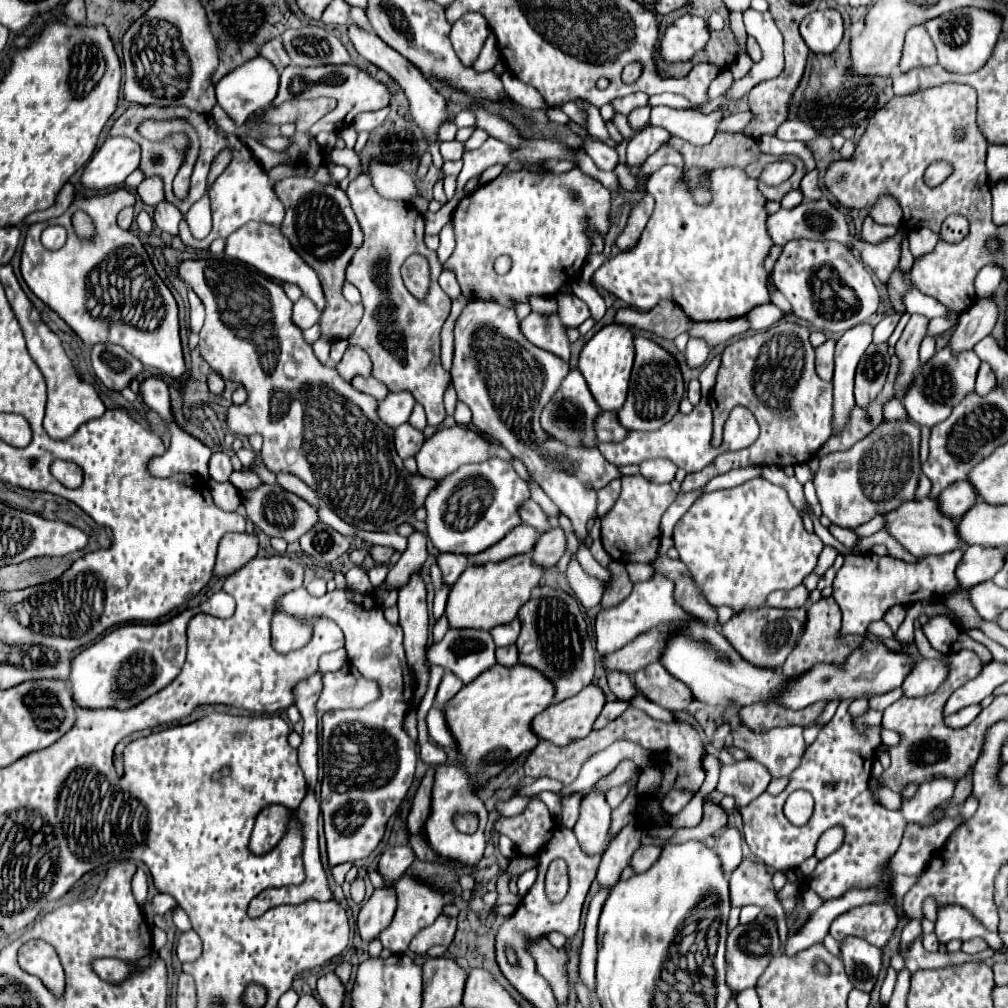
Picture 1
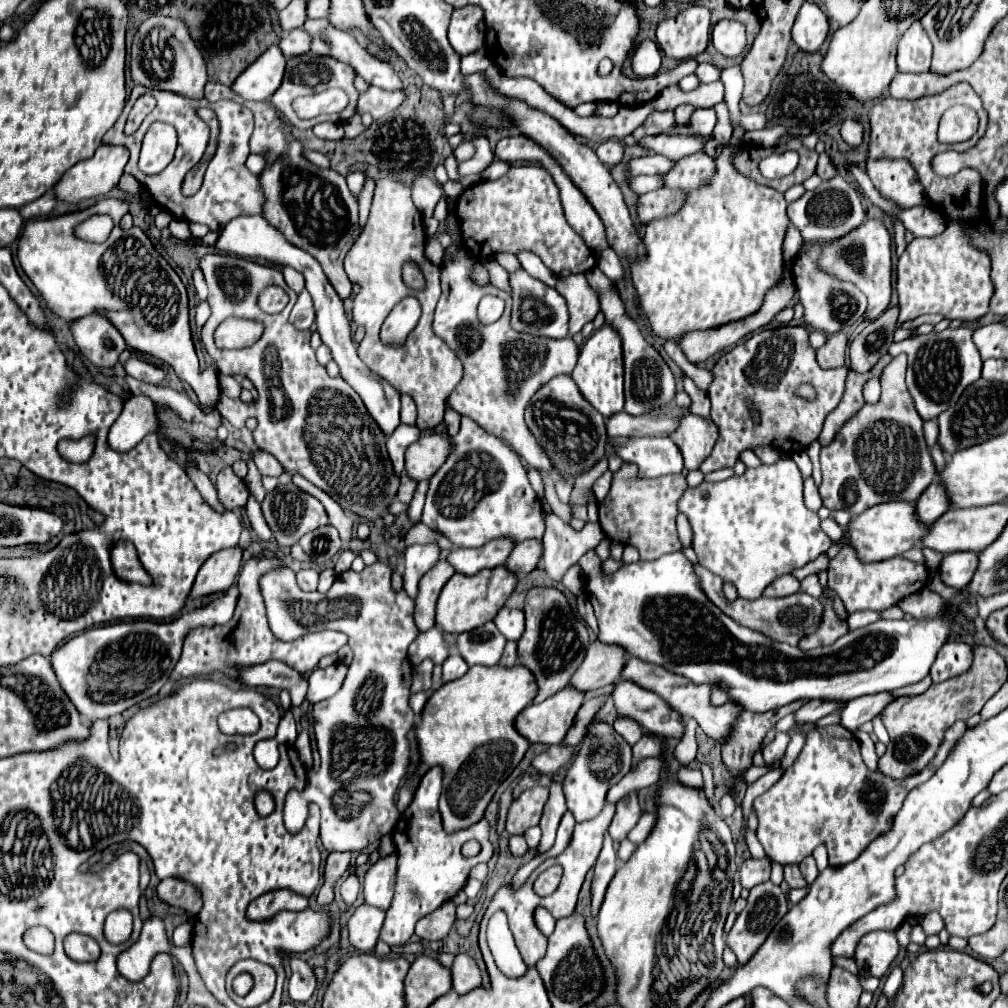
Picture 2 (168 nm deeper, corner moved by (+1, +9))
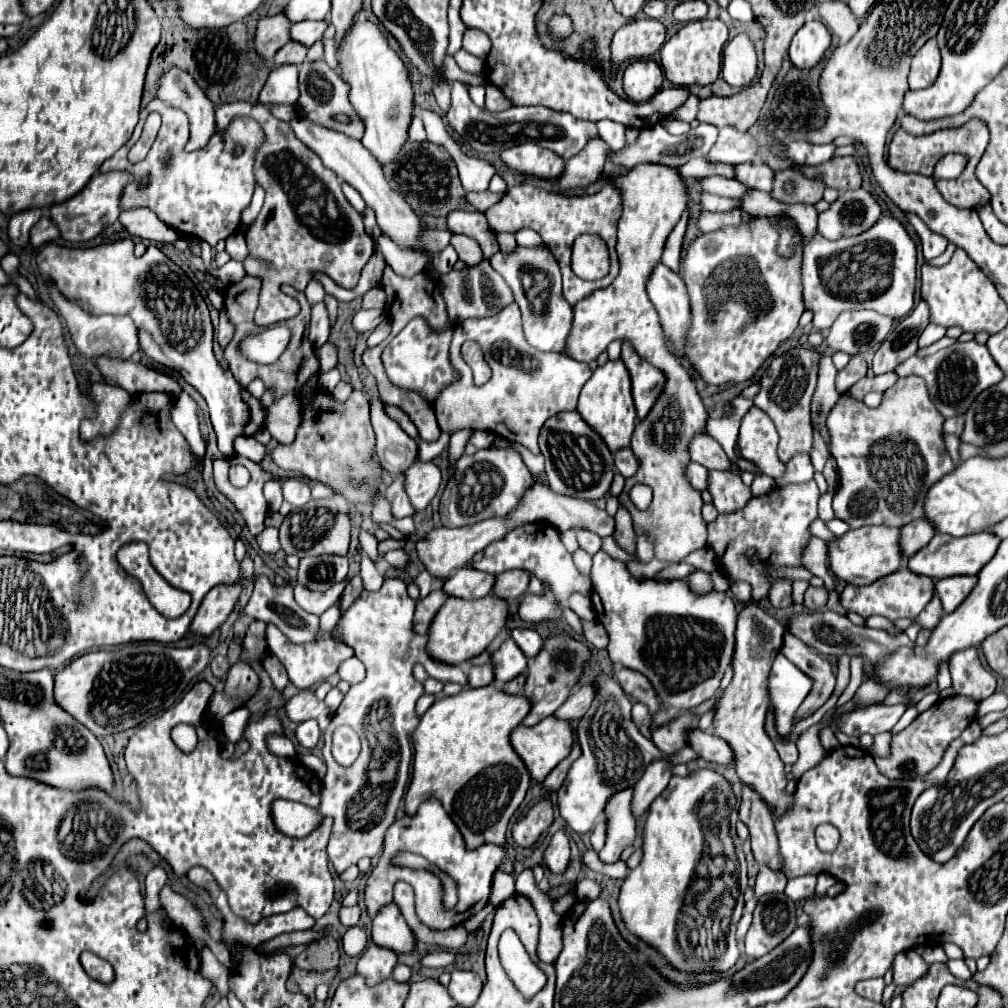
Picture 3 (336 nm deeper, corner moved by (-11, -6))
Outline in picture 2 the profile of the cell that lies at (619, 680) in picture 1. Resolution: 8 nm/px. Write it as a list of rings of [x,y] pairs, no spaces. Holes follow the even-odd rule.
[[[622,678],[614,684],[612,698],[618,714],[636,720],[650,732],[658,732],[666,738],[682,738],[684,728],[680,724],[680,714],[674,708],[668,708],[654,692]]]

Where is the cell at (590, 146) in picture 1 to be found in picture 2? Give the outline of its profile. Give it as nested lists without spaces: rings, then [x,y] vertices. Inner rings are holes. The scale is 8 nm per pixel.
[[[646,154],[646,156],[632,158],[632,160],[624,162],[624,166],[634,176],[638,176],[638,174],[662,174],[674,166],[674,160],[668,160],[660,154]]]

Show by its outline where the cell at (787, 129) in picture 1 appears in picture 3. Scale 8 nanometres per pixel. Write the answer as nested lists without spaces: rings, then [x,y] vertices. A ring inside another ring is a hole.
[[[734,127],[722,129],[718,135],[718,141],[714,143],[714,147],[706,155],[706,159],[724,161],[724,163],[752,161],[752,159],[756,159],[756,141],[748,131],[740,133]]]

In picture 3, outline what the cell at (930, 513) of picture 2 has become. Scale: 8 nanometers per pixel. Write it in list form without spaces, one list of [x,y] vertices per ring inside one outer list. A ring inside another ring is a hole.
[[[916,519],[912,523],[906,523],[900,527],[900,553],[902,559],[912,557],[916,551],[920,551],[920,547],[924,547],[924,543],[928,543],[928,539],[932,539],[936,531],[932,531],[932,527],[928,527],[928,523],[924,523],[924,519]]]

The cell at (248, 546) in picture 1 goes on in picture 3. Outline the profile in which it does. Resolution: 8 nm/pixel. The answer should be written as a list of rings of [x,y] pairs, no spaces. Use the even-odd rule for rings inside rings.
[[[236,583],[232,587],[214,587],[202,601],[196,617],[192,619],[190,631],[198,633],[202,637],[210,637],[230,615],[234,605],[238,603],[242,585]]]

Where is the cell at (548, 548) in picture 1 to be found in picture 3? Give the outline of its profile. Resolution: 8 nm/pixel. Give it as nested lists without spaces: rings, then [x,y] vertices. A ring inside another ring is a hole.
[[[504,571],[504,575],[498,575],[492,587],[492,595],[500,599],[516,599],[528,589],[528,571]]]

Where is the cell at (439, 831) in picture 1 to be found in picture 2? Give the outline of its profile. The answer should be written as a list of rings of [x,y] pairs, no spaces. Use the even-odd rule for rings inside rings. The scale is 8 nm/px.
[[[434,766],[424,776],[414,794],[412,804],[400,816],[394,828],[394,842],[398,850],[398,874],[396,874],[396,892],[392,904],[386,911],[386,917],[380,932],[380,940],[386,944],[406,944],[412,934],[414,926],[420,918],[434,912],[440,904],[454,898],[458,890],[468,880],[468,872],[478,862],[488,862],[492,856],[494,846],[488,842],[488,822],[482,818],[480,822],[462,828],[458,832],[448,834],[442,826],[440,812],[438,812],[438,798],[442,792],[442,768]],[[468,840],[478,840],[482,850],[474,858],[462,856],[460,848]]]

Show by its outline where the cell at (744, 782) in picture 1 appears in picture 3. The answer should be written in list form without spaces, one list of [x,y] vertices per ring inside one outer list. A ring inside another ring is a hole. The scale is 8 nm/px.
[[[768,707],[764,729],[768,731],[768,737],[772,739],[772,743],[774,743],[776,751],[778,751],[780,759],[782,759],[786,765],[792,765],[792,763],[798,759],[796,745],[794,745],[794,743],[790,743],[790,741],[786,741],[786,739],[782,739],[782,737],[778,735],[778,731],[776,731],[776,725],[774,725],[774,711],[772,711],[772,707]]]

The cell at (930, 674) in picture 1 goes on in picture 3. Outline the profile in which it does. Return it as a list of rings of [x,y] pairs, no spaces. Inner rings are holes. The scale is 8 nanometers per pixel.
[[[968,647],[964,651],[954,651],[950,655],[950,673],[952,673],[952,689],[956,695],[970,697],[974,701],[982,701],[990,697],[996,689],[994,675],[982,665],[976,647]]]

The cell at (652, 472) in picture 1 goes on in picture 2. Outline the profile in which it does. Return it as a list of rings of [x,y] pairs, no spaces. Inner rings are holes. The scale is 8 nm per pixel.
[[[628,438],[610,440],[624,462],[638,466],[642,478],[658,478],[682,472],[682,454],[670,438]]]

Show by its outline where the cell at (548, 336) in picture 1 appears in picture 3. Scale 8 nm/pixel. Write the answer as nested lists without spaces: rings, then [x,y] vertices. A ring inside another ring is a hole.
[[[542,243],[540,247],[516,245],[512,253],[498,251],[492,257],[492,267],[504,275],[516,295],[516,303],[522,311],[526,341],[540,351],[562,351],[572,327],[572,307],[562,295],[560,267],[550,247]]]

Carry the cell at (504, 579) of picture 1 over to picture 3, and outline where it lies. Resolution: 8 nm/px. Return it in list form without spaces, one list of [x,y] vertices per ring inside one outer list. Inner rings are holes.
[[[492,595],[484,599],[474,599],[472,603],[464,603],[464,599],[448,599],[440,611],[434,615],[428,629],[428,653],[434,661],[446,665],[460,665],[472,657],[478,657],[490,641],[502,631],[508,617],[508,605],[504,599],[492,599]]]

